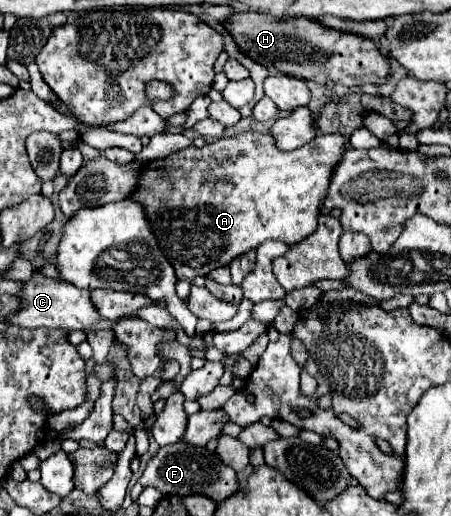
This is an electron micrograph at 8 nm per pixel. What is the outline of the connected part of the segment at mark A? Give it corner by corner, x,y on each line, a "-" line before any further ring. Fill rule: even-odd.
247,131
247,133
241,133
237,137
223,137
223,139
217,139
213,143
207,143
203,149
197,149
195,145
189,145
187,149
175,151
165,159
153,161
153,165
149,165
149,169
141,173
141,177
137,181
137,189
133,191
131,199
137,201
145,209
147,221
151,223
151,229
153,229
155,239
159,243
159,249
163,251
163,255
173,265
173,269
177,273
177,279
179,281
183,281
183,279
193,281
197,275
207,277
213,269
229,265
235,257
239,257
239,255
243,255
243,253
247,253
251,249
257,249
257,245
267,241
267,239
279,239
279,241
283,241
287,245
295,245
295,243
303,241
307,235
311,235
315,231
315,227
317,227
317,215
321,211
321,203
323,203
323,197
327,193
327,187
329,187
331,171
333,171
333,167
339,163
341,155
343,155
343,143
345,143
343,135
317,135
311,143
307,143
307,145
295,149
295,151
279,151
275,147
275,141
273,141
271,135

